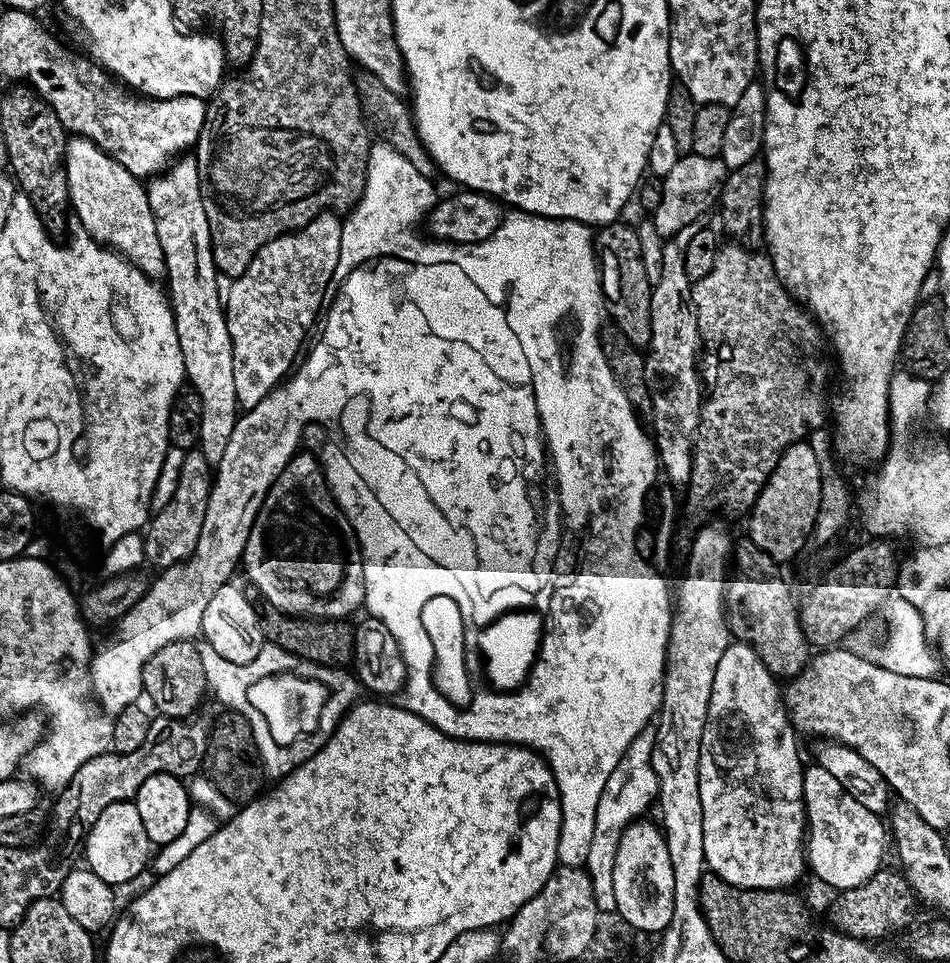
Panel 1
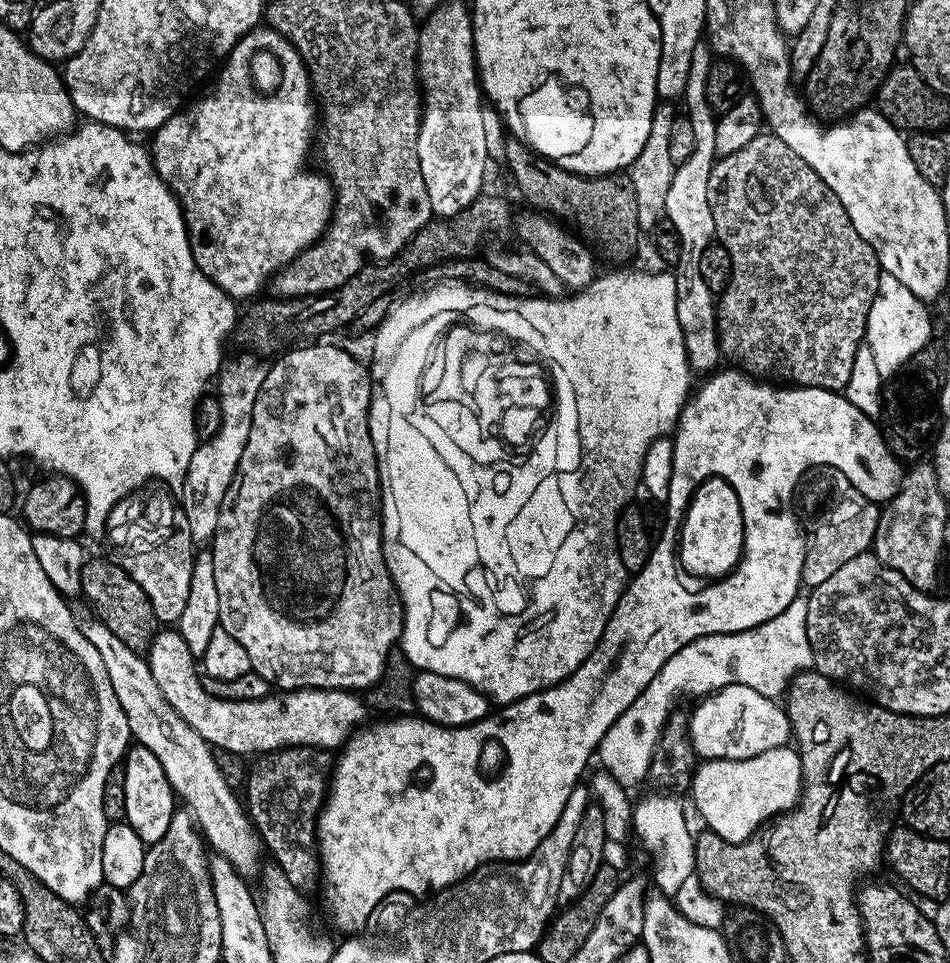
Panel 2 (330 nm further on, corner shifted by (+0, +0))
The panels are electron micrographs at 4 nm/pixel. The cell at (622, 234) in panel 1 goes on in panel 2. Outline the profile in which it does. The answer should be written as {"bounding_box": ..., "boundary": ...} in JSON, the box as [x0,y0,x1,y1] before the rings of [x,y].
{"bounding_box":[504,139,642,260],"boundary":[[[523,139],[508,140],[504,144],[504,160],[512,171],[512,180],[524,195],[525,205],[539,210],[557,221],[569,220],[584,233],[585,241],[597,244],[612,260],[624,260],[632,252],[636,239],[642,236],[636,224],[638,214],[634,186],[628,174],[610,176],[579,176],[562,170],[552,161],[536,155]]]}

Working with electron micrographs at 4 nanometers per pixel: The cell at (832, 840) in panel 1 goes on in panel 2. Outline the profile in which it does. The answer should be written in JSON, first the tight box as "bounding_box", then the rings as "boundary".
{"bounding_box":[690,746,803,844],"boundary":[[[792,746],[766,750],[766,754],[745,760],[705,760],[697,763],[690,785],[692,804],[708,823],[705,824],[707,831],[718,834],[727,844],[749,840],[781,812],[791,812],[794,806],[799,805],[803,790],[800,753]]]}

